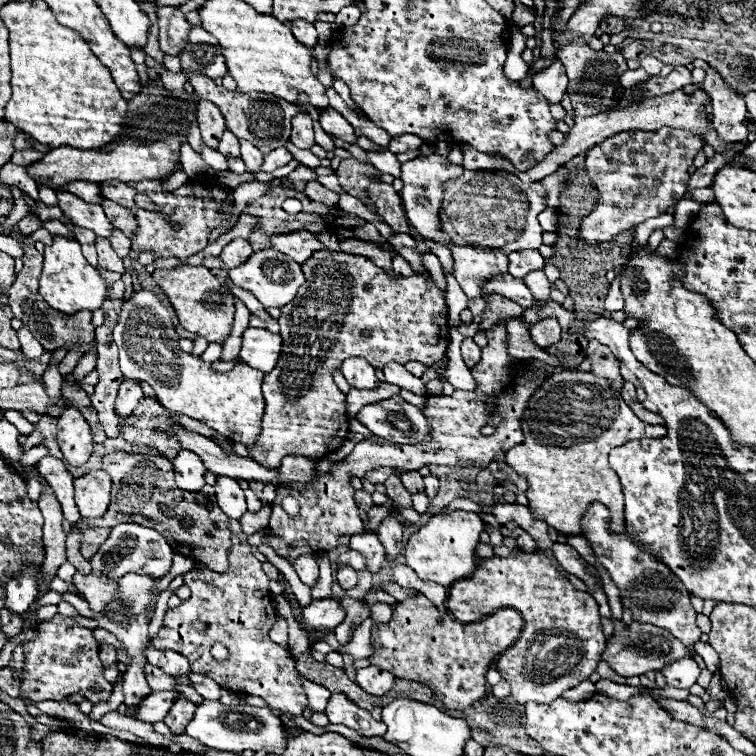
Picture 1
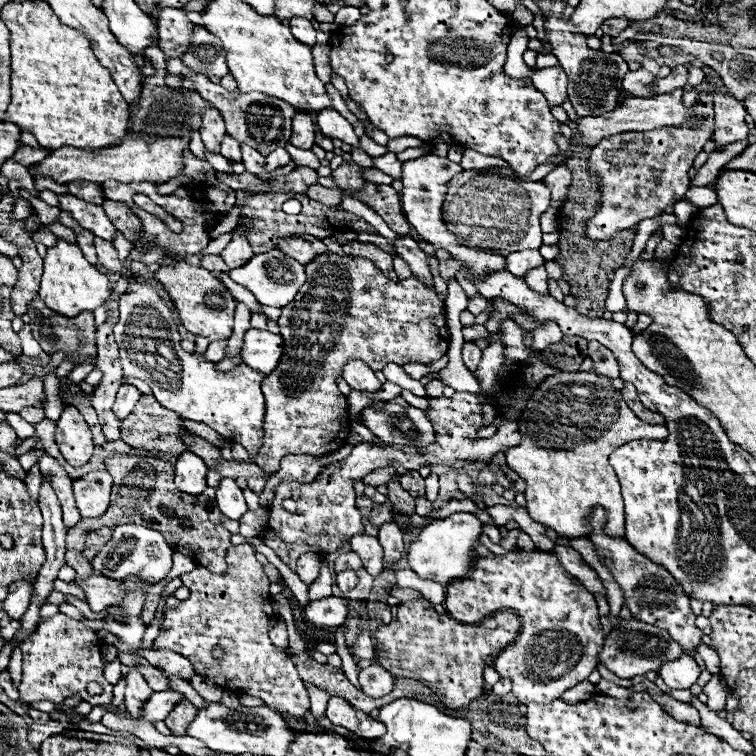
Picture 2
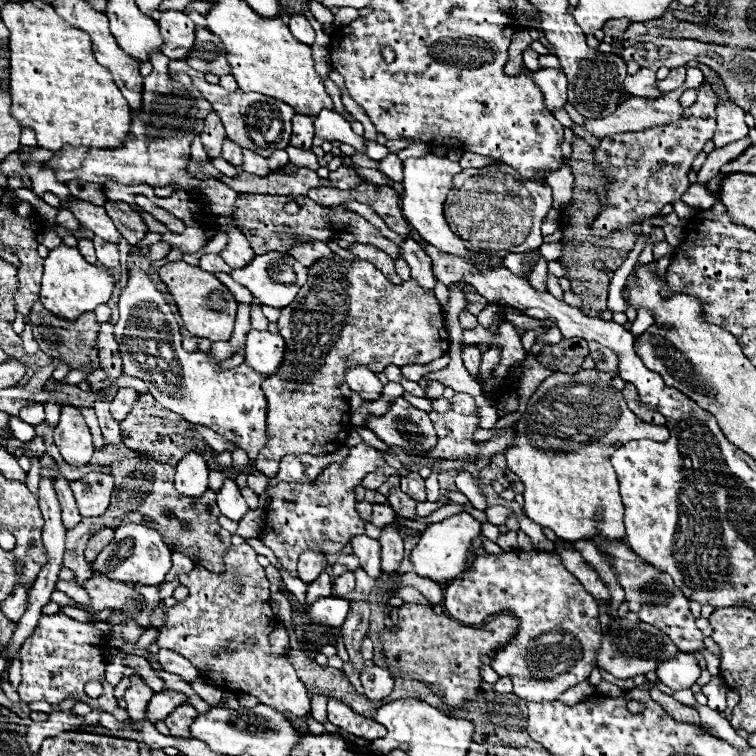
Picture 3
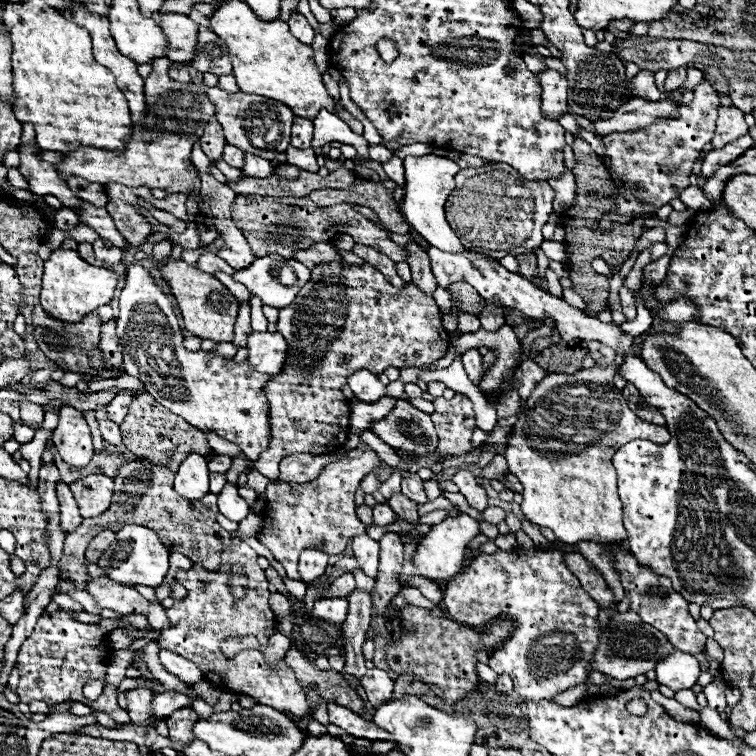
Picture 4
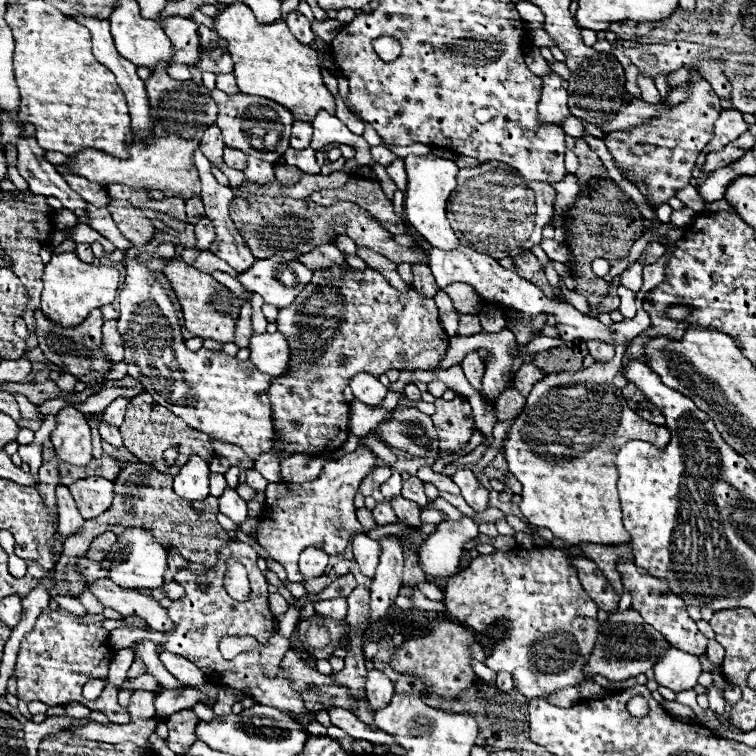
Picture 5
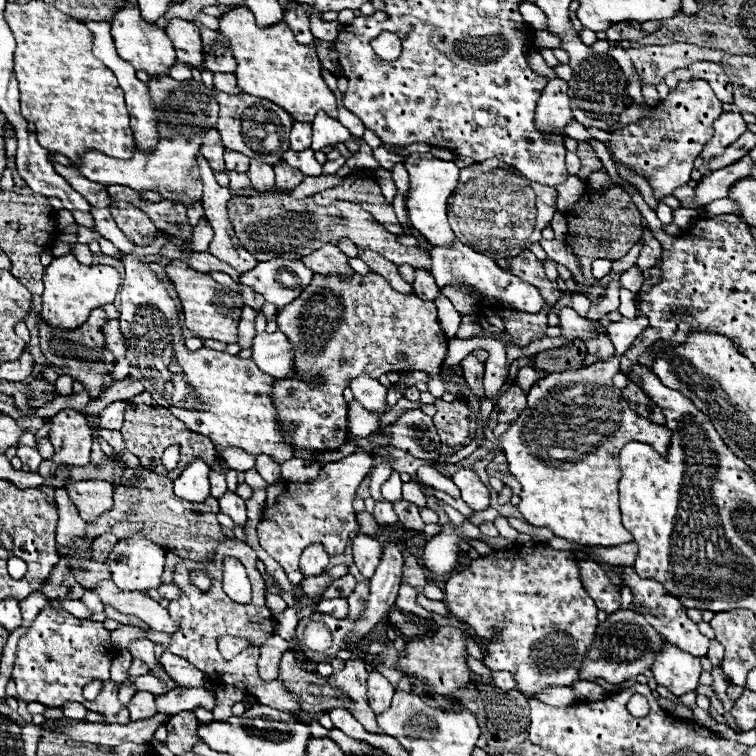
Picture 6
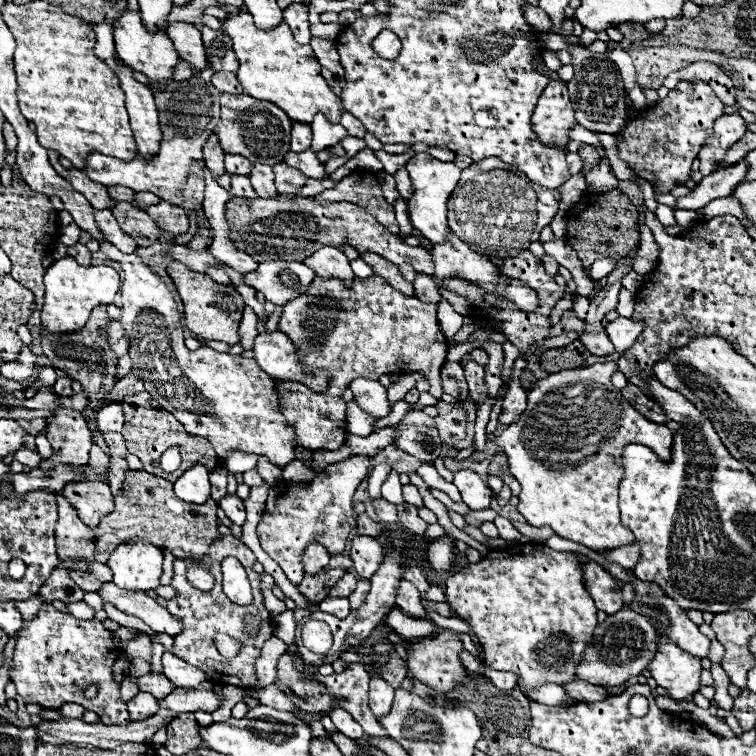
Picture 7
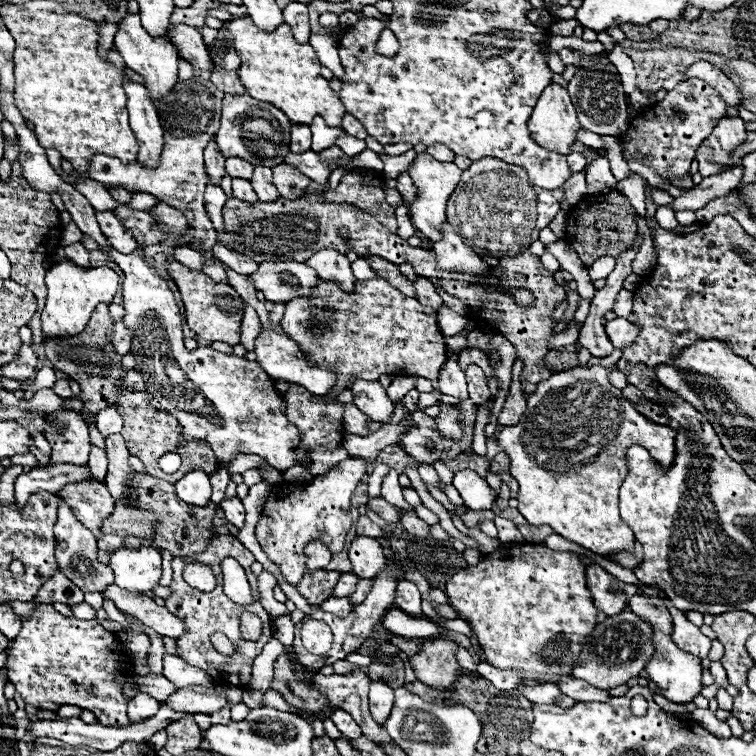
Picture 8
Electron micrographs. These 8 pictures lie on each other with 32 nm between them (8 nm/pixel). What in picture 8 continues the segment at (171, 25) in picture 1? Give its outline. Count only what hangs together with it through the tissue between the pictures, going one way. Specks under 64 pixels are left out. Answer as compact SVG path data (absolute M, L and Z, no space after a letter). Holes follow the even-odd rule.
M174 24L170 28L170 36L172 36L172 42L178 48L180 56L184 60L188 60L196 70L216 70L208 50L206 50L206 44L202 40L202 34L196 28L184 26L184 24Z

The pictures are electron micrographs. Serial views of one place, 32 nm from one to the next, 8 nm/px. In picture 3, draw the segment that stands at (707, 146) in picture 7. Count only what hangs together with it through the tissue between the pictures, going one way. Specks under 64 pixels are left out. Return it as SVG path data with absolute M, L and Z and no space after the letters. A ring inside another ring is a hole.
M718 102L716 112L718 112L718 118L716 118L718 128L712 138L716 148L722 148L724 144L730 144L734 140L748 136L748 126L744 122L746 112L742 108L738 108L734 102L726 102L726 104Z

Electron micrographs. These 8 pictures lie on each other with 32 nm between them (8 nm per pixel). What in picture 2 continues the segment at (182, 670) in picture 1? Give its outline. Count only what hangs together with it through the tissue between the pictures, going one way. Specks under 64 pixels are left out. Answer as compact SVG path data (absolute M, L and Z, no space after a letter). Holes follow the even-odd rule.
M140 650L138 652L142 658L146 658L152 666L158 666L166 674L176 674L182 680L192 680L196 676L192 664L184 660L184 656L172 652L172 650Z

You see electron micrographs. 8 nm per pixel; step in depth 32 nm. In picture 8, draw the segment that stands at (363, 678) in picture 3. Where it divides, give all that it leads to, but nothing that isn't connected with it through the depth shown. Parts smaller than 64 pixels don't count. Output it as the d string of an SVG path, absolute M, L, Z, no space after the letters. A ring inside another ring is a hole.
M372 682L370 684L370 714L372 718L384 726L386 718L390 716L394 702L394 690L384 682Z

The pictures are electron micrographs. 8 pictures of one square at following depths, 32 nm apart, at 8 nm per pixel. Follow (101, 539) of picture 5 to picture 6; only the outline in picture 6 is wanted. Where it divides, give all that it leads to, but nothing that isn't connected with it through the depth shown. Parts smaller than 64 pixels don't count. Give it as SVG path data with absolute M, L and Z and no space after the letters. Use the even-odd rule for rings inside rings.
M102 534L92 542L92 556L96 562L106 562L108 560L108 552L112 552L114 544L116 544L116 536L114 534Z

